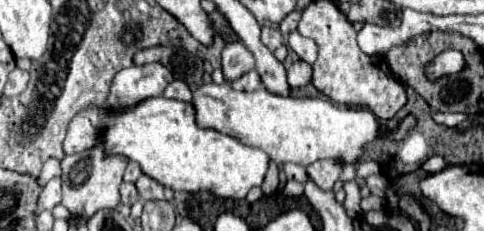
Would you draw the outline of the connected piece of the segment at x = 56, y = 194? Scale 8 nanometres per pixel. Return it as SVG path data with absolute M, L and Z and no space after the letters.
M55 177L47 185L41 187L39 199L37 199L37 212L52 210L59 203L61 203L61 179Z

